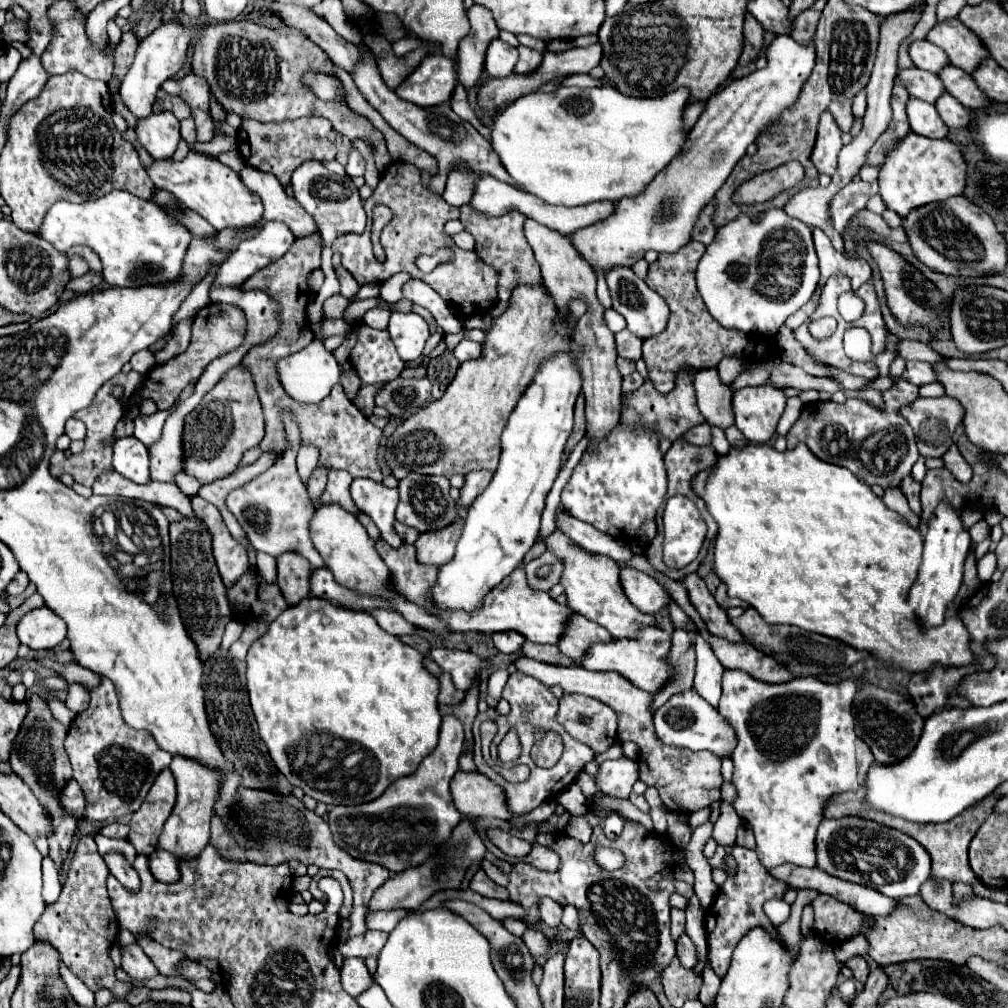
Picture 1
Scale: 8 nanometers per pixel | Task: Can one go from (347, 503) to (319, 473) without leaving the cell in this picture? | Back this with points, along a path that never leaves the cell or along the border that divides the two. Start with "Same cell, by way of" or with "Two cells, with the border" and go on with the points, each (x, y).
Two cells, with the border (319, 501), (319, 499), (322, 497), (322, 494), (325, 492), (326, 489), (327, 473), (329, 471)

